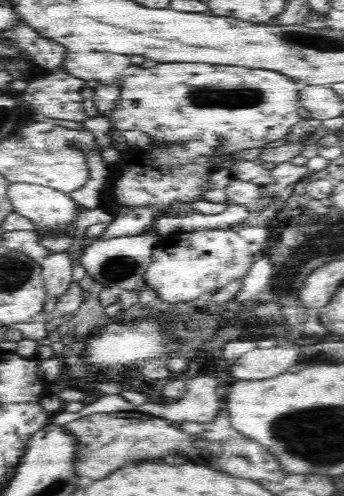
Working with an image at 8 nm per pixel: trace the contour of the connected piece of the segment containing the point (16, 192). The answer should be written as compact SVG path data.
M22 182L9 183L8 193L12 206L16 212L31 220L38 228L58 228L58 226L68 226L76 222L78 216L78 204L69 196L60 190L54 190L49 186L40 186Z

